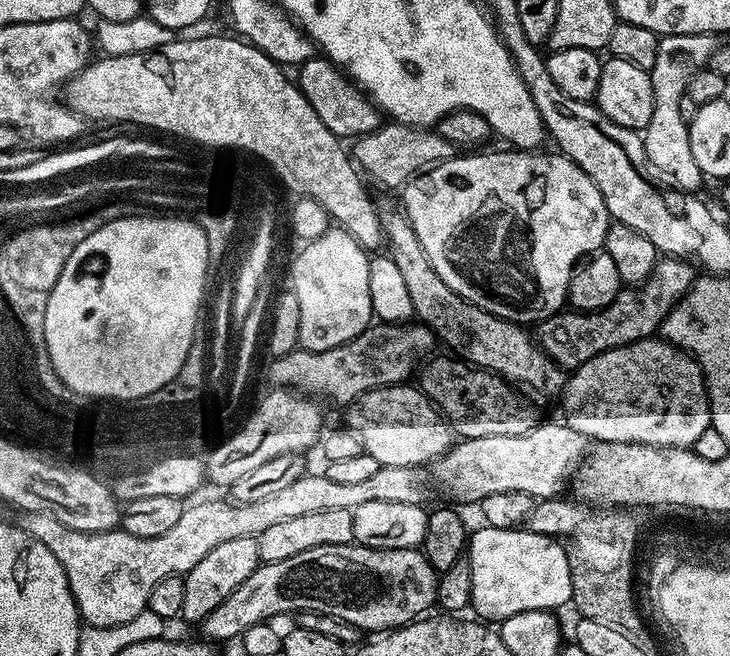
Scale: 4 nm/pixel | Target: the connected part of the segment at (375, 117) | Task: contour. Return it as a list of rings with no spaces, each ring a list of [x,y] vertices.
[[[313,54],[305,64],[299,65],[298,83],[306,102],[314,106],[318,118],[330,130],[341,138],[355,138],[370,134],[382,123],[382,113],[377,108],[372,97],[365,94],[363,90],[345,73],[341,72],[331,60],[320,54]]]

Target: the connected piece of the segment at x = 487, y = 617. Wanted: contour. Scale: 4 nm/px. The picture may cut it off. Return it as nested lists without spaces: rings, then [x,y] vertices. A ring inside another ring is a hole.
[[[480,526],[471,533],[466,555],[473,582],[470,608],[481,621],[499,622],[526,610],[557,610],[571,601],[568,550],[559,539],[534,534],[524,526]]]

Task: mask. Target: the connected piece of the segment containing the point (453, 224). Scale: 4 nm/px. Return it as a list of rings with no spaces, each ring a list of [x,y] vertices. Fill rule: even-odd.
[[[545,150],[507,151],[457,154],[451,160],[436,164],[427,172],[420,173],[408,181],[402,189],[404,195],[402,211],[408,217],[410,226],[414,226],[414,234],[418,234],[418,242],[422,242],[422,250],[426,250],[430,258],[430,266],[438,270],[438,278],[442,278],[442,282],[446,282],[446,286],[450,286],[454,294],[458,294],[463,300],[468,300],[490,314],[500,316],[504,320],[511,320],[513,324],[532,326],[547,316],[555,316],[565,307],[570,278],[581,261],[603,249],[610,217],[606,210],[606,202],[602,202],[602,194],[598,186],[594,186],[592,179],[569,156],[557,154],[555,151],[544,152]]]

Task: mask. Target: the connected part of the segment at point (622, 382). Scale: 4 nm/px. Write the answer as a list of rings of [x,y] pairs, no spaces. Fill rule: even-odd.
[[[663,338],[606,350],[578,366],[562,389],[563,419],[592,442],[691,448],[712,423],[704,371],[689,353]]]

